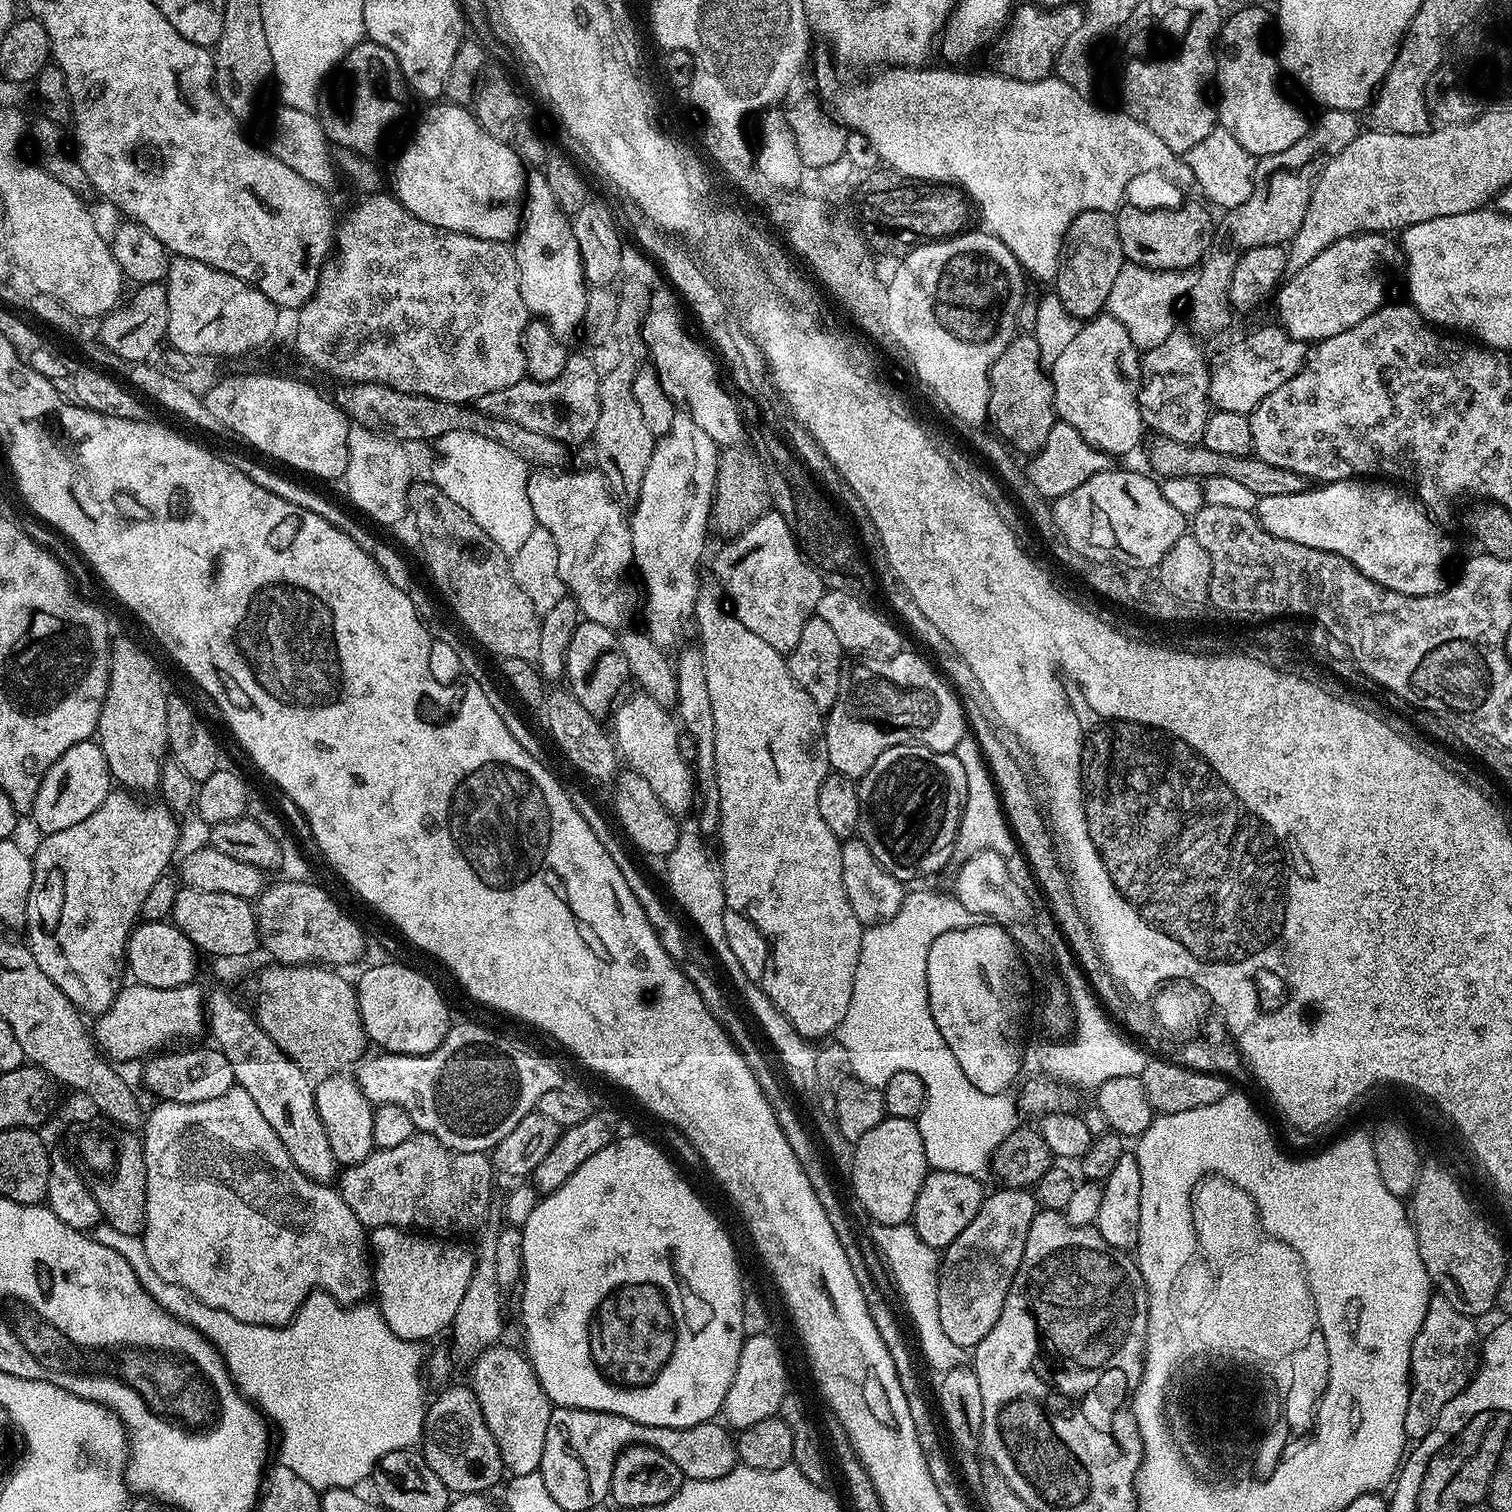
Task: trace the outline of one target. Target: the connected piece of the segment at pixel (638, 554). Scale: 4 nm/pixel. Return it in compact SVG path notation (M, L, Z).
M677 414L666 435L657 439L650 454L650 466L642 478L640 493L630 512L632 530L632 562L642 585L642 620L648 637L663 650L671 650L684 636L684 623L693 619L696 610L696 567L704 552L704 538L710 532L712 495L716 481L718 446L687 414Z

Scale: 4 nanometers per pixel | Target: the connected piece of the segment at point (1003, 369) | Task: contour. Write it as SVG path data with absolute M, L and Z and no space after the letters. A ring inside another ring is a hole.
M1017 335L1015 340L1002 350L1000 357L994 362L992 373L988 375L988 420L996 436L1017 453L1035 454L1050 438L1050 430L1056 425L1056 403L1054 402L1054 386L1051 375L1040 360L1038 342L1033 335Z

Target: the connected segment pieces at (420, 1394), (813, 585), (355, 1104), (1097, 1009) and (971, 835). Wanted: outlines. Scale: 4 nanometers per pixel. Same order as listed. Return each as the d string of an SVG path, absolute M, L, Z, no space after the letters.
M101 1222L94 1229L94 1239L100 1242L102 1246L110 1246L110 1250L118 1250L118 1254L122 1254L126 1258L126 1262L130 1262L130 1266L136 1271L136 1276L140 1279L140 1283L143 1284L146 1291L170 1315L176 1316L183 1324L189 1324L192 1328L197 1328L217 1348L221 1358L224 1359L224 1364L228 1367L228 1373L232 1376L232 1382L237 1390L263 1413L267 1423L274 1429L275 1435L276 1432L280 1435L279 1463L285 1464L290 1470L294 1470L294 1474L298 1474L298 1478L302 1478L302 1482L310 1482L310 1486L314 1486L318 1490L326 1488L355 1489L357 1486L360 1486L356 1484L362 1483L367 1476L369 1479L373 1475L376 1463L386 1454L397 1452L403 1448L412 1450L421 1443L421 1436L424 1434L426 1399L424 1400L424 1384L420 1381L420 1367L425 1367L426 1354L424 1358L424 1352L420 1349L423 1347L417 1341L398 1338L398 1334L394 1334L394 1330L390 1330L390 1326L386 1326L386 1318L382 1318L380 1309L375 1303L361 1302L345 1306L339 1304L329 1292L317 1290L304 1299L300 1311L296 1313L295 1318L289 1324L283 1324L281 1328L266 1326L265 1324L242 1322L238 1318L234 1318L234 1314L226 1314L226 1310L218 1310L217 1308L206 1306L201 1300L194 1298L194 1294L182 1290L182 1286L167 1284L162 1278L158 1278L158 1274L154 1274L154 1270L150 1266L150 1262L146 1262L146 1250L144 1249L143 1239L140 1236L122 1234L119 1230L114 1230L114 1226Z
M776 510L768 511L762 518L758 518L758 522L746 526L746 530L724 542L716 556L714 573L715 579L722 582L723 595L730 601L731 611L736 619L742 622L742 626L746 626L746 630L754 630L758 638L770 642L770 646L785 654L792 652L794 646L798 646L802 626L806 626L806 622L815 613L818 602L826 591L826 583L824 584L819 575L824 577L806 559L793 525L787 519L784 521Z
M328 1074L323 1077L321 1084L315 1085L316 1104L318 1117L322 1120L325 1127L327 1141L334 1152L334 1158L340 1166L349 1164L361 1164L370 1158L370 1154L376 1148L374 1142L374 1105L368 1101L366 1094L362 1094L360 1085L348 1074Z
M1094 992L1088 995L1088 1004L1078 1006L1073 1016L1080 1016L1080 1022L1073 1025L1072 1040L1054 1044L1042 1054L1043 1073L1047 1079L1062 1086L1094 1090L1110 1078L1140 1076L1148 1059L1147 1053L1122 1036L1124 1034L1105 1012Z
M965 734L962 742L958 742L954 755L958 758L958 762L962 762L962 770L966 770L964 811L960 814L958 833L959 851L971 854L981 850L991 850L999 856L1012 858L1012 855L1018 852L1018 841L1008 825L1008 819L1001 807L1000 794L997 792L988 763L984 759L975 735Z

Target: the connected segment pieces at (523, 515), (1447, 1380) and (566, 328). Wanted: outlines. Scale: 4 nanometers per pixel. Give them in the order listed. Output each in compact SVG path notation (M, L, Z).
M451 431L434 442L436 454L432 466L431 479L460 508L468 512L474 522L487 536L509 556L516 554L522 548L531 530L536 526L533 518L533 507L528 496L528 478L530 470L527 461L507 450L506 446L485 438L474 431Z
M1433 1295L1426 1310L1426 1318L1422 1322L1422 1330L1418 1330L1418 1338L1414 1338L1410 1354L1412 1393L1406 1406L1406 1434L1409 1441L1426 1438L1434 1422L1438 1422L1442 1406L1446 1406L1450 1398L1463 1392L1464 1387L1476 1375L1482 1351L1482 1332L1476 1329L1476 1324L1473 1317L1454 1310L1445 1296Z
M540 170L529 171L526 176L520 230L514 237L514 255L522 302L533 317L548 321L550 330L561 342L568 342L575 332L577 335L581 331L590 288L584 278L582 254L578 250L578 238L574 238L569 213L560 209L554 190L550 190L550 182L546 182Z

